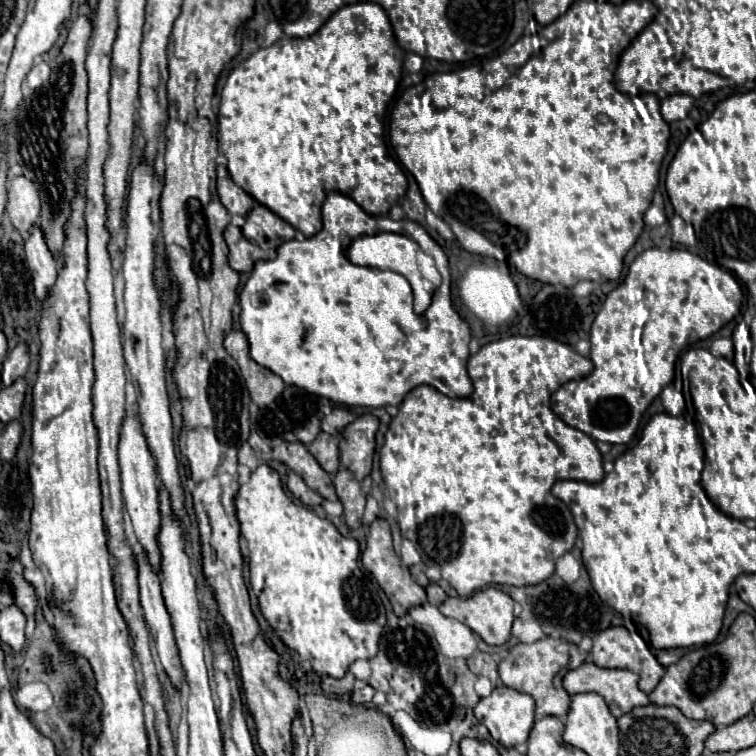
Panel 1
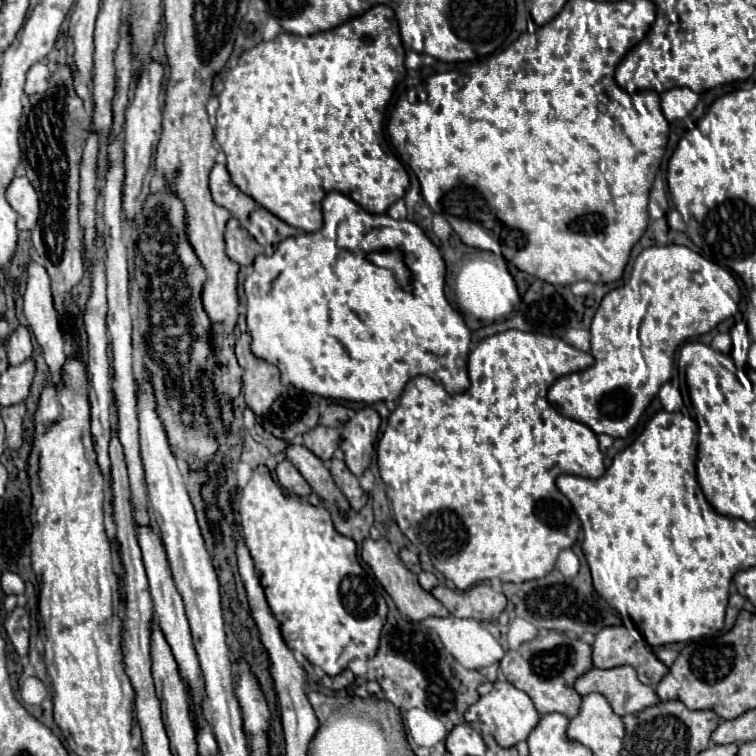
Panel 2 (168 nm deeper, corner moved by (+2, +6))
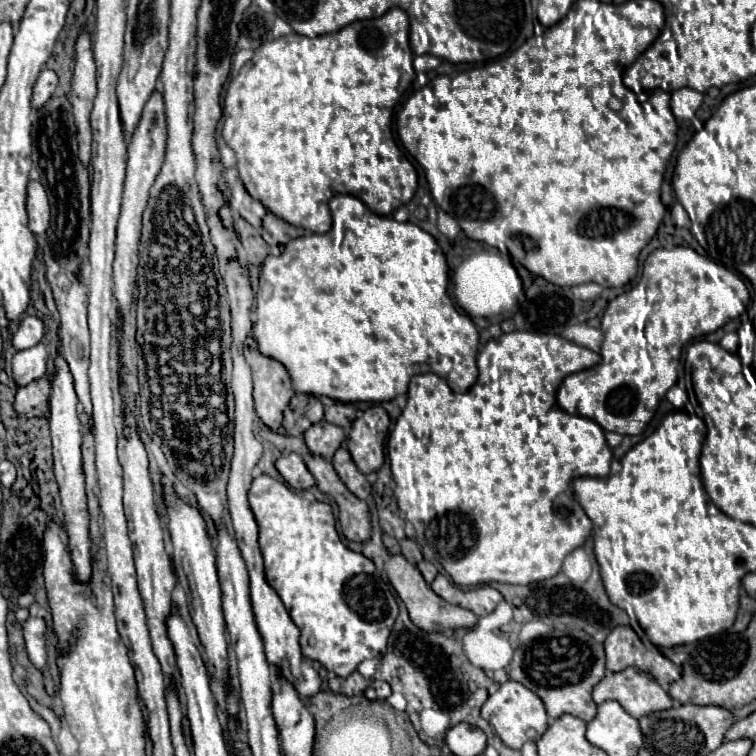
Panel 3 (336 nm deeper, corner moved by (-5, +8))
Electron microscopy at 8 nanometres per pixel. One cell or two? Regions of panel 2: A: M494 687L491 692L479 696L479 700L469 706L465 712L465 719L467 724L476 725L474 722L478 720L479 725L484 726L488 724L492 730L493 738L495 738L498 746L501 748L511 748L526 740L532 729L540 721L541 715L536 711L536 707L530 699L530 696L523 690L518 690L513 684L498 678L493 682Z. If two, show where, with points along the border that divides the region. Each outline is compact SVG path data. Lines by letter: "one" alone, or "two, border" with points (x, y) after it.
A: one

